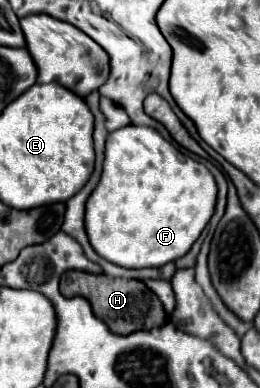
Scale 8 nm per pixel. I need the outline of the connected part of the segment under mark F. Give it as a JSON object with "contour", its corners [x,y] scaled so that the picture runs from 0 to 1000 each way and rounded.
{"contour":[[[569,325],[462,330],[408,356],[392,454],[331,526],[354,639],[446,686],[615,691],[708,660],[823,552],[831,469],[769,418],[700,397]]]}

